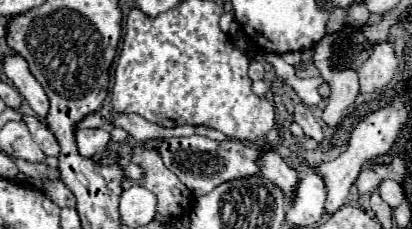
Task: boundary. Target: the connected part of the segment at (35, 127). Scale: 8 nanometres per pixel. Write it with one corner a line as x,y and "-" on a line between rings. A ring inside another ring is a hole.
24,117
32,135
34,135
34,141
38,143
40,149
46,153
46,155
58,155
60,153
60,145
54,137
54,133
44,125
40,123
36,117

